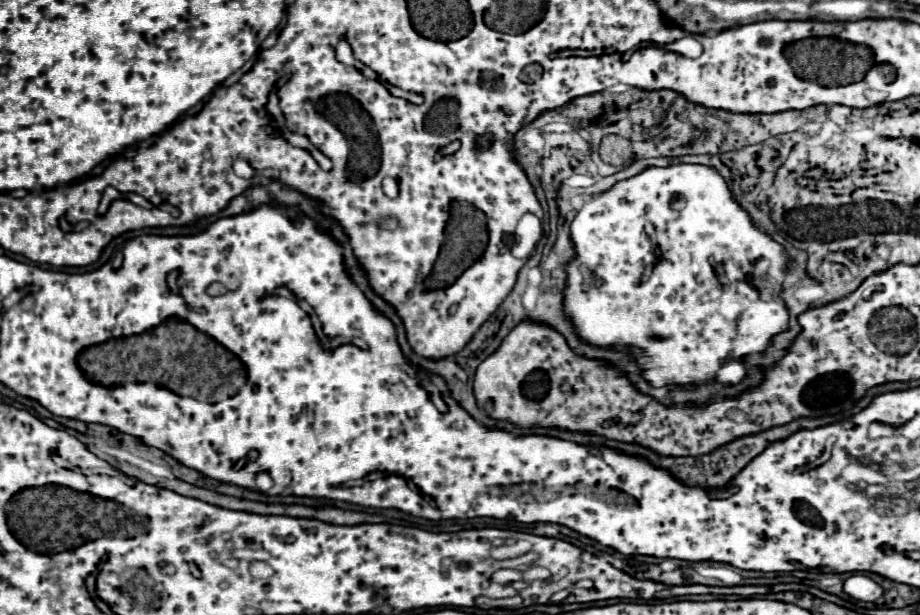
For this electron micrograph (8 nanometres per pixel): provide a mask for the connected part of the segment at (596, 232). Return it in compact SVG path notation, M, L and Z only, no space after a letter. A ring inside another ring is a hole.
M678 163L678 165L668 165L668 167L646 167L642 173L618 181L612 189L592 195L586 199L584 207L576 213L576 217L570 223L570 241L574 245L574 257L564 265L566 271L566 287L564 287L564 301L562 301L562 311L564 315L572 321L574 331L582 337L584 343L596 345L596 347L610 347L610 349L620 349L626 351L630 357L634 357L636 365L642 369L642 377L652 385L652 387L664 387L664 385L704 385L710 381L716 381L716 371L730 359L730 361L742 361L744 355L748 353L762 353L770 347L772 337L788 331L788 307L784 299L780 297L784 279L788 277L788 263L790 255L780 245L774 241L768 233L764 233L750 217L750 213L732 197L732 191L728 189L724 177L708 165L698 165L698 163ZM644 221L652 221L656 227L656 235L662 235L662 245L658 247L662 255L662 263L654 265L654 253L650 249L650 239L644 231Z

